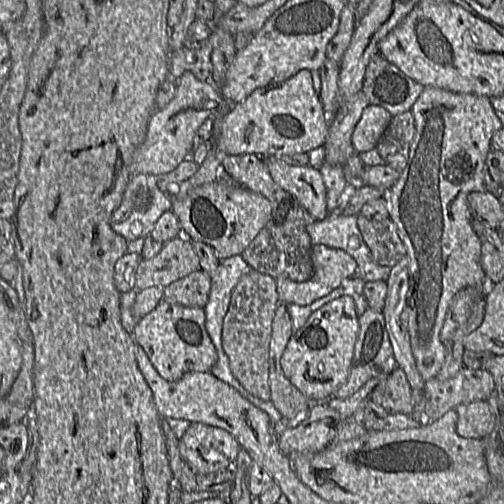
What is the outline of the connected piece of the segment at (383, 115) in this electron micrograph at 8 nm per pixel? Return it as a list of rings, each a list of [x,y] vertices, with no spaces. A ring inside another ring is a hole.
[[[367,105],[352,135],[352,143],[356,152],[361,153],[374,149],[391,119],[392,115],[384,107]]]

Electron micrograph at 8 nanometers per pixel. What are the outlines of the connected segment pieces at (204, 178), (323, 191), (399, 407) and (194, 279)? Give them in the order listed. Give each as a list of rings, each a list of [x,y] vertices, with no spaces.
[[[302,69],[281,83],[257,88],[225,113],[212,151],[192,177],[172,190],[172,196],[183,198],[194,188],[228,175],[221,165],[223,154],[277,157],[308,153],[325,145],[329,127],[323,103],[313,86],[311,70]]]
[[[262,158],[273,180],[292,194],[314,220],[324,220],[331,211],[327,208],[327,189],[319,167],[289,166],[276,159]]]
[[[399,367],[379,382],[369,400],[391,412],[406,415],[414,412],[412,388],[405,371]]]
[[[197,270],[163,288],[162,300],[184,307],[204,308],[209,297],[212,277]]]

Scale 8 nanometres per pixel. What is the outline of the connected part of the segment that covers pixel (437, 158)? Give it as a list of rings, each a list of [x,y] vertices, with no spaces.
[[[426,87],[410,110],[415,119],[415,136],[405,168],[387,191],[389,218],[397,226],[408,257],[409,289],[406,297],[408,333],[417,357],[417,368],[427,381],[441,370],[446,357],[440,338],[449,306],[457,293],[466,287],[481,287],[485,273],[481,264],[481,243],[472,227],[469,196],[484,191],[485,162],[492,148],[493,134],[502,124],[492,99],[476,94],[455,93]]]

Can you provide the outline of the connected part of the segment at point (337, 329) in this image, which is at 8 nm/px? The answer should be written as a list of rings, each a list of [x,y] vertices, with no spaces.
[[[340,296],[316,311],[306,323],[291,336],[281,357],[281,367],[285,376],[311,403],[321,403],[334,396],[335,391],[346,382],[354,355],[355,342],[359,334],[359,315],[351,296]]]

